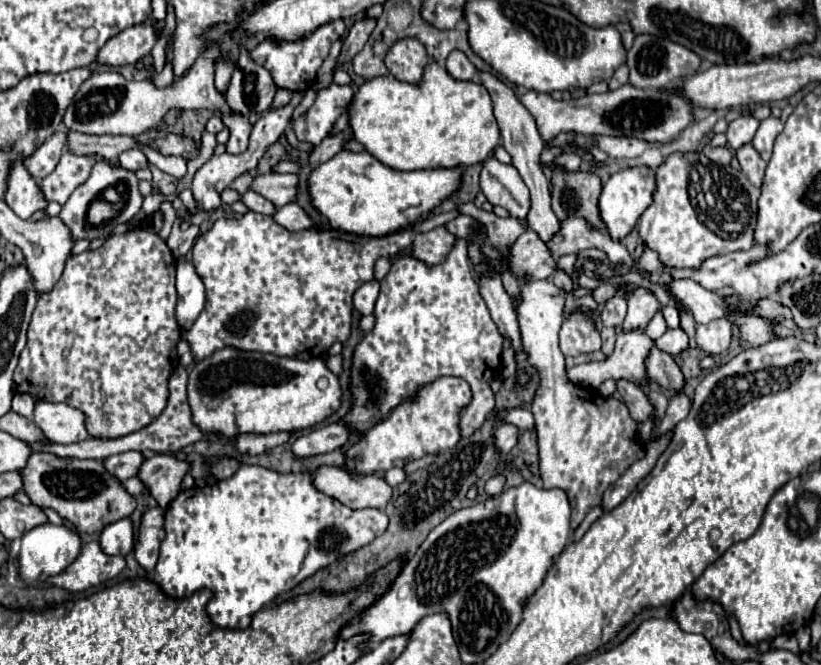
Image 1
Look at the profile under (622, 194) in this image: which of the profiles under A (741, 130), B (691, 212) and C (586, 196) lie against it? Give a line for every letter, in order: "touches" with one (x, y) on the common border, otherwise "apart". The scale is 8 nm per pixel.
A: apart
B: touches (651, 199)
C: touches (598, 209)

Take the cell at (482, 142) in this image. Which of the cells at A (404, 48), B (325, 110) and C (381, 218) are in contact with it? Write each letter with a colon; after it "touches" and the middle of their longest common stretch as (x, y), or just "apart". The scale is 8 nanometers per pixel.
A: touches (411, 82)
B: touches (351, 100)
C: touches (408, 170)

